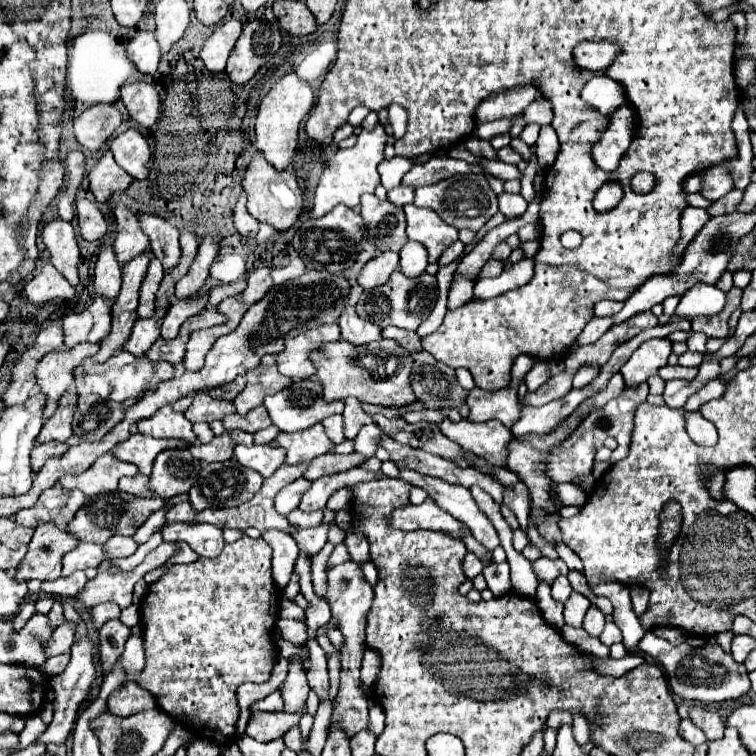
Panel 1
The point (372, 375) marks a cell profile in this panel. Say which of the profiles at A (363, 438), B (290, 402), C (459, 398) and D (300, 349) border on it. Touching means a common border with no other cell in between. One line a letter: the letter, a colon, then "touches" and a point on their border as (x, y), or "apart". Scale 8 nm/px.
A: apart
B: touches (322, 393)
C: touches (412, 377)
D: touches (320, 349)

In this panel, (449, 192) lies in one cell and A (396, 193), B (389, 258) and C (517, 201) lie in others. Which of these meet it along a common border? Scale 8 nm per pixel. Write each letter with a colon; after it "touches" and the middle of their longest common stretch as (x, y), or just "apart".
A: touches (414, 195)
B: apart
C: touches (497, 204)

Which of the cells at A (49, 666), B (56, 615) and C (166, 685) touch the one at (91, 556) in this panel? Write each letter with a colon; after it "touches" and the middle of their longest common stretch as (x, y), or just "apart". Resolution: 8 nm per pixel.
A: apart
B: apart
C: apart

